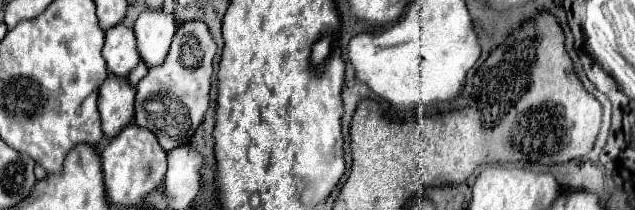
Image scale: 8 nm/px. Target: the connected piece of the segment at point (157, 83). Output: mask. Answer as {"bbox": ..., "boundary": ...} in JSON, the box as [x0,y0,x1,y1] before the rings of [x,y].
{"bbox":[136,22,216,152],"boundary":[[[184,22],[174,34],[170,52],[160,66],[152,66],[136,86],[136,124],[150,128],[158,144],[170,152],[172,148],[190,142],[196,128],[202,124],[210,100],[212,60],[216,42],[212,40],[204,22]]]}

